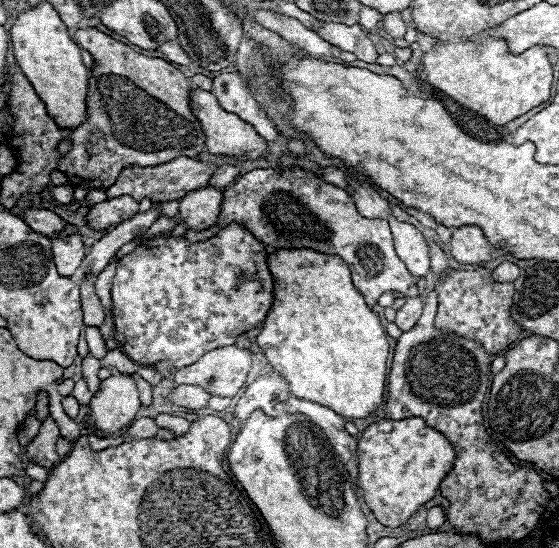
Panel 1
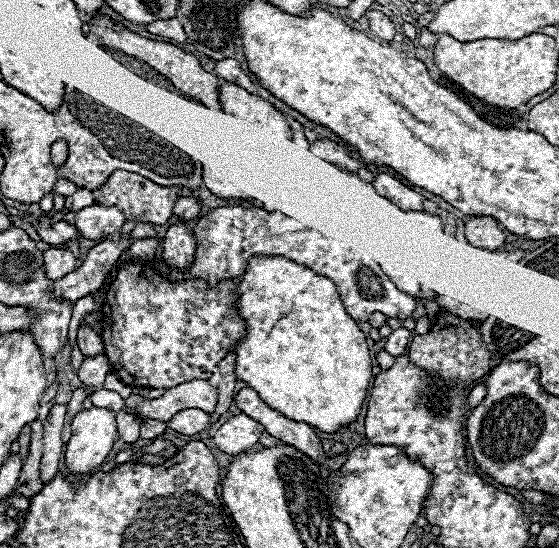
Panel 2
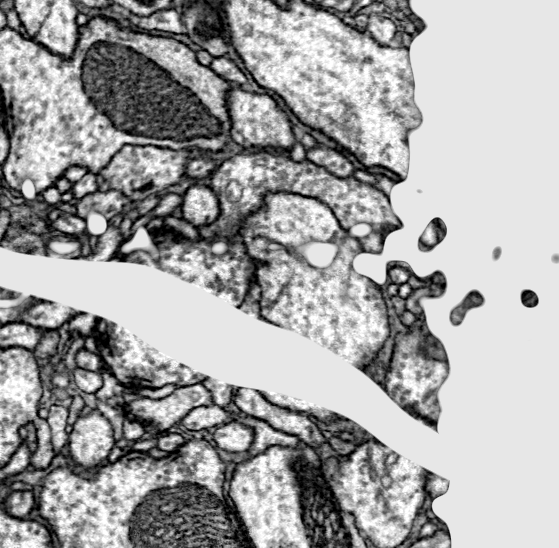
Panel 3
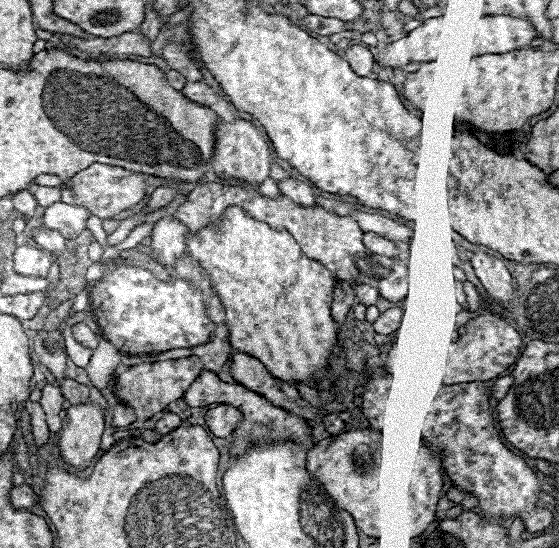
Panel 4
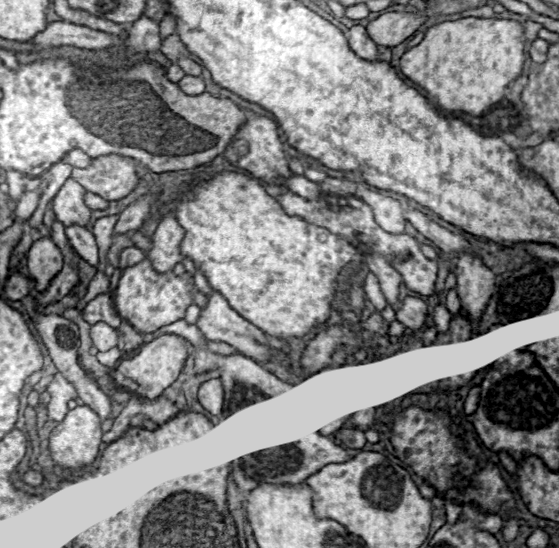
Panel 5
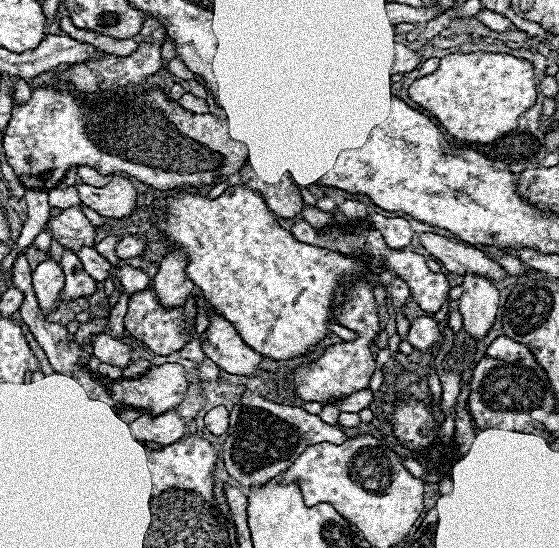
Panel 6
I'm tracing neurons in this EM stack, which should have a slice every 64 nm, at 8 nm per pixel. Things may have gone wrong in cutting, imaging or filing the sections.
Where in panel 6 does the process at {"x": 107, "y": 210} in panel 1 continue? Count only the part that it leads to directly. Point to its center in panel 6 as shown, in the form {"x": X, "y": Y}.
{"x": 72, "y": 229}

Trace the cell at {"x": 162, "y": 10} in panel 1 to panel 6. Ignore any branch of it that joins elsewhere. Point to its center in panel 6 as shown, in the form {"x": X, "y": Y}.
{"x": 91, "y": 4}

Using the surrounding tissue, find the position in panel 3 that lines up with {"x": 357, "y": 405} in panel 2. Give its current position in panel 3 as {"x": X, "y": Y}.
{"x": 378, "y": 361}

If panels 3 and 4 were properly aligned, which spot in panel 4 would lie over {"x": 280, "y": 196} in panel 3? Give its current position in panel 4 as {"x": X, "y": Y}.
{"x": 249, "y": 225}

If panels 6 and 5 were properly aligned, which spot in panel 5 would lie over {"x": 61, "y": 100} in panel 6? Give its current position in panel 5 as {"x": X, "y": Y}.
{"x": 55, "y": 84}

